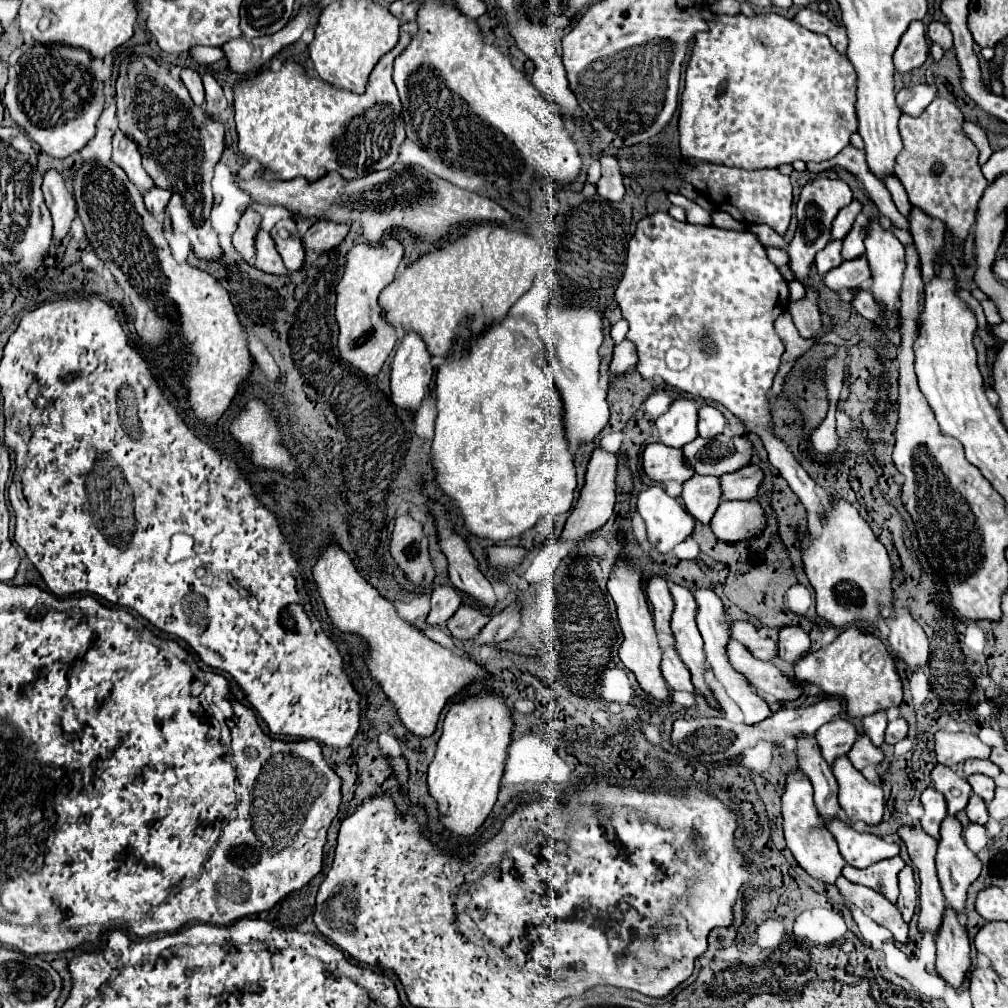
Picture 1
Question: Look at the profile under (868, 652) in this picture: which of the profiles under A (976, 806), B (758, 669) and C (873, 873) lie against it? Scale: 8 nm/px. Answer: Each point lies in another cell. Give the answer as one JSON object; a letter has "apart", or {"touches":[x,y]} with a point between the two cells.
{"A":"apart","B":{"touches":[796,682]},"C":"apart"}

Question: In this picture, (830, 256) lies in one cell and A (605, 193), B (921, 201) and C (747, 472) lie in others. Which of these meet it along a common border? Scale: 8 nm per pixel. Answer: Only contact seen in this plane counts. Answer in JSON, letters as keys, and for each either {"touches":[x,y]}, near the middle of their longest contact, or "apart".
{"A":"apart","B":"apart","C":"apart"}

